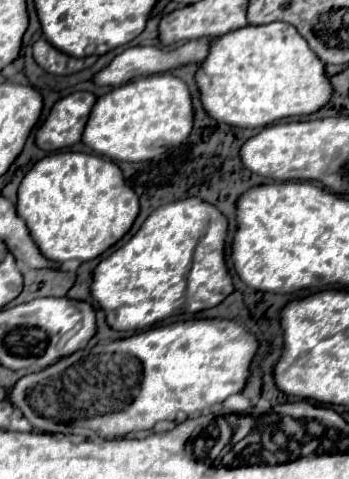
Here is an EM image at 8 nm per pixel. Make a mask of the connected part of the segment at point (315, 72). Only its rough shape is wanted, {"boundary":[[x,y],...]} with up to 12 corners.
{"boundary":[[289,23],[213,37],[195,83],[243,129],[315,113],[333,91]]}

